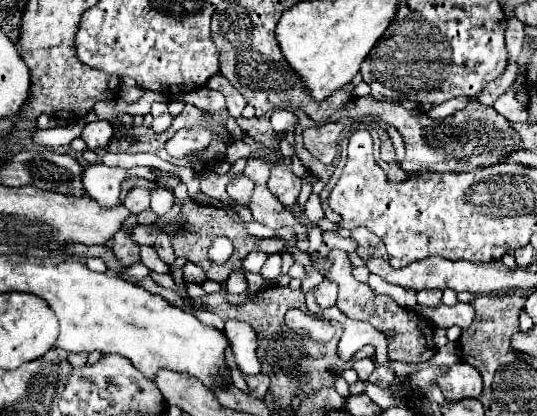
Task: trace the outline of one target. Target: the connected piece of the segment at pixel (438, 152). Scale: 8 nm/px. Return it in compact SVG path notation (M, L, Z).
M363 96L363 98L353 98L347 102L347 106L341 106L331 120L337 120L341 116L377 116L379 120L387 122L389 126L397 128L399 134L405 140L405 160L401 162L401 168L411 174L419 170L457 170L457 172L469 172L473 168L483 168L483 166L495 166L503 158L515 154L521 150L519 146L519 136L515 134L513 126L509 120L505 120L501 114L497 114L491 106L483 106L477 100L469 102L463 110L455 112L449 118L443 120L431 120L425 112L421 110L405 110L397 102L379 102L373 96Z

